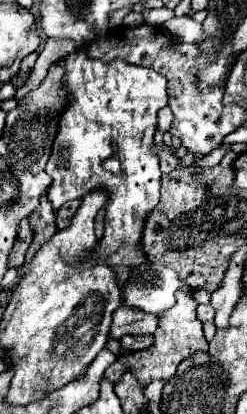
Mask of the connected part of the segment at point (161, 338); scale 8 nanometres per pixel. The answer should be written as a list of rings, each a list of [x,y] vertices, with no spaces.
[[[177,293],[177,303],[175,307],[163,311],[161,319],[159,319],[159,329],[155,331],[155,345],[143,351],[135,351],[131,355],[123,355],[119,357],[117,363],[113,363],[105,377],[107,381],[111,381],[115,385],[115,381],[119,381],[119,377],[123,373],[133,373],[141,385],[149,385],[151,381],[167,381],[175,375],[177,365],[187,359],[189,355],[197,353],[197,351],[207,351],[207,339],[203,339],[203,329],[201,329],[201,321],[197,319],[197,303],[193,297],[185,295],[185,293]]]

